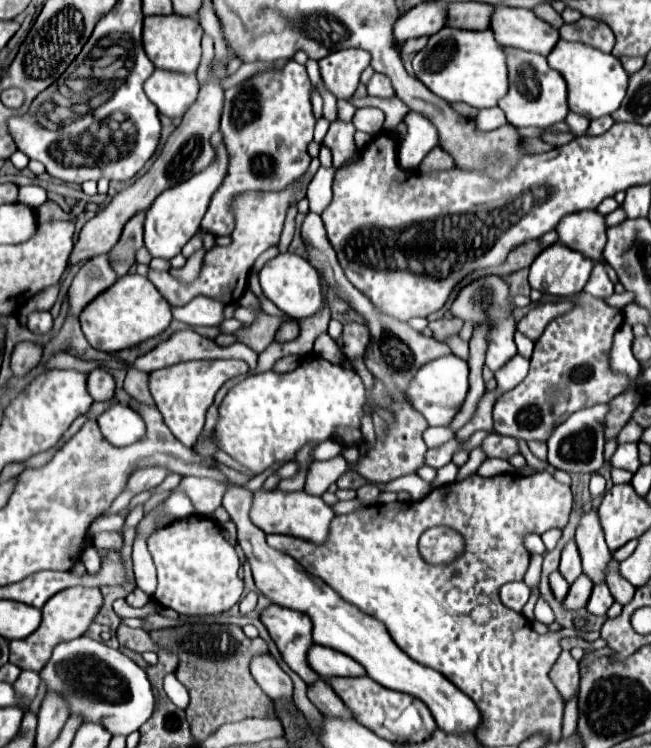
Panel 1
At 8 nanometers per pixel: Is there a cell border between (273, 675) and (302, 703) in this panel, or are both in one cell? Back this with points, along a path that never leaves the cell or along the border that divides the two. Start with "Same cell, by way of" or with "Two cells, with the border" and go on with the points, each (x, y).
Two cells, with the border (278, 660), (278, 664), (281, 666), (282, 670), (284, 670), (284, 672), (286, 672), (286, 674), (290, 676), (294, 684), (293, 706)

